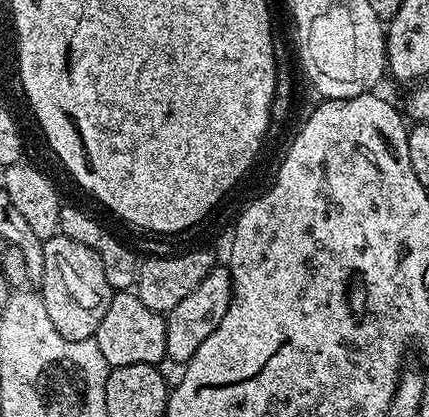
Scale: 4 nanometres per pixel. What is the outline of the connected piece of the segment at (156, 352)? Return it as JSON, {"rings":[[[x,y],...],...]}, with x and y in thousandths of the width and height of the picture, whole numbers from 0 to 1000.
{"rings":[[[270,698],[261,705],[256,736],[247,736],[247,755],[238,755],[238,775],[228,775],[228,794],[221,811],[228,823],[228,842],[238,842],[238,861],[261,882],[273,885],[303,871],[340,871],[343,875],[371,878],[387,856],[387,775],[371,751],[350,746],[331,717],[317,712],[308,698]]]}

